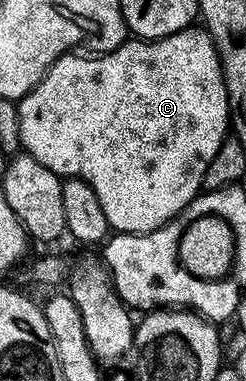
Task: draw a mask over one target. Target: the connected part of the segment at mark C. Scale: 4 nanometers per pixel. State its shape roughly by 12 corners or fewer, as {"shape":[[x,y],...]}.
{"shape":[[189,26],[65,54],[18,102],[23,151],[153,232],[230,132]]}

